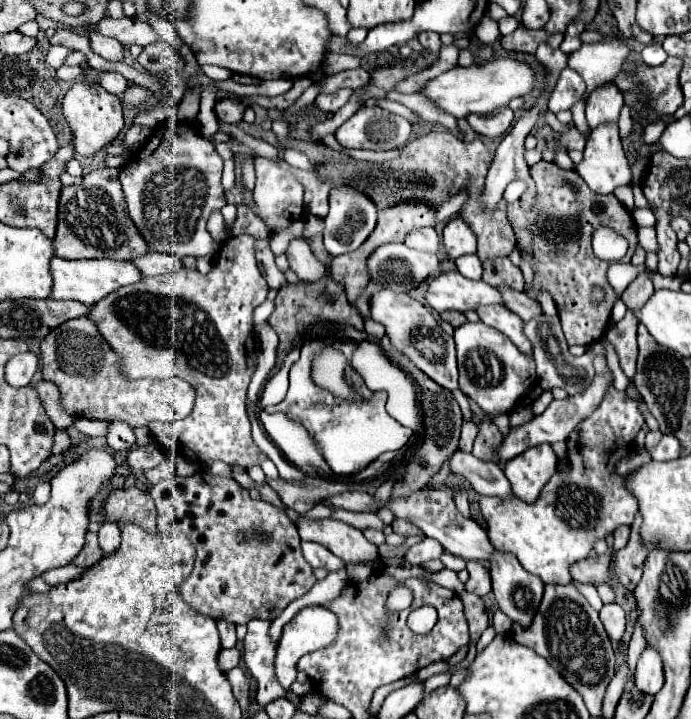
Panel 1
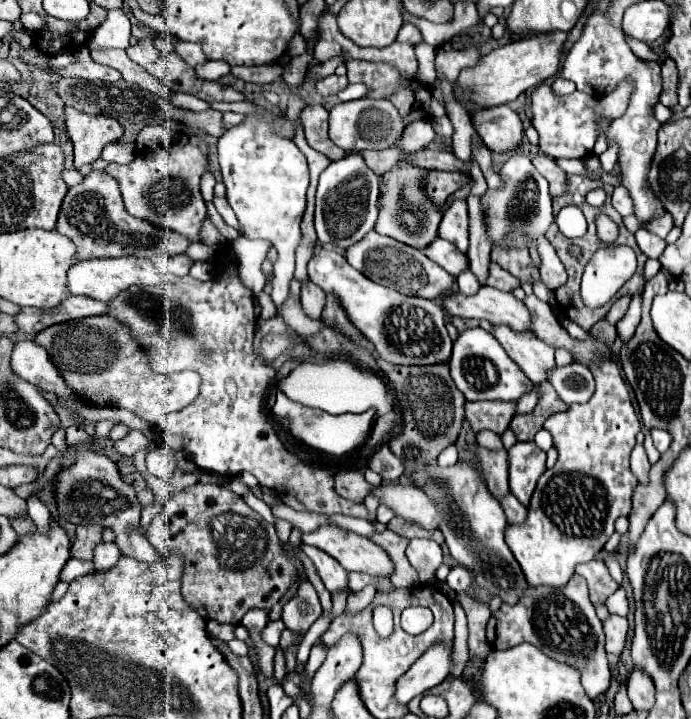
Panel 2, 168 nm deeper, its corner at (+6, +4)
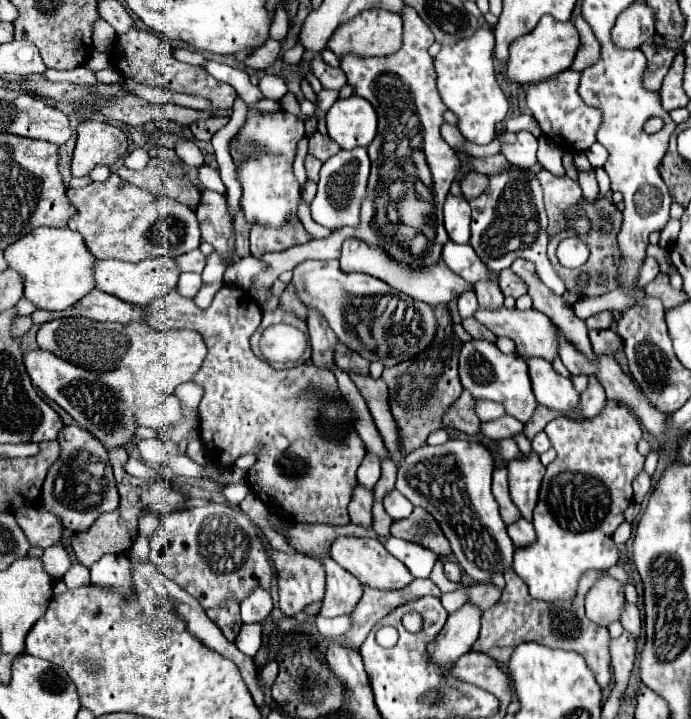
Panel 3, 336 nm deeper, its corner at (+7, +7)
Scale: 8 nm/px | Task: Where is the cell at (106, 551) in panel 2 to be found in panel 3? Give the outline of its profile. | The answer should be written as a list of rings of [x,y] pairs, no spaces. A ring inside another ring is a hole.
[[[106,555],[90,567],[92,585],[106,587],[114,591],[124,591],[124,595],[134,593],[132,565],[122,555]]]

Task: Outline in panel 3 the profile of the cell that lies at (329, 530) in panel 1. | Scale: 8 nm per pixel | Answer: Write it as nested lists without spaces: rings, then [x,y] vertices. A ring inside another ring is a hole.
[[[338,537],[332,543],[330,553],[332,553],[332,559],[342,569],[352,573],[362,585],[370,585],[374,589],[402,589],[402,587],[410,585],[410,581],[414,581],[414,577],[410,577],[410,571],[402,565],[402,561],[398,561],[394,555],[390,555],[380,539]]]

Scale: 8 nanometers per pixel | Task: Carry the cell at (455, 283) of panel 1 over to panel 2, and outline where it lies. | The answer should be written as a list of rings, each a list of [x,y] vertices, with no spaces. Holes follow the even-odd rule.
[[[481,286],[475,296],[451,292],[443,298],[443,308],[461,318],[485,318],[491,324],[507,324],[517,332],[529,330],[529,312],[511,292],[501,292],[491,286]]]

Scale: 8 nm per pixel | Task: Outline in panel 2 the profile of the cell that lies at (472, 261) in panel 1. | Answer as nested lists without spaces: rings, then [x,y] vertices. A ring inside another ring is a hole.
[[[465,268],[459,276],[457,276],[457,284],[459,284],[459,290],[463,292],[463,294],[475,294],[477,290],[479,290],[479,280],[475,278],[475,274],[469,270],[469,268]]]

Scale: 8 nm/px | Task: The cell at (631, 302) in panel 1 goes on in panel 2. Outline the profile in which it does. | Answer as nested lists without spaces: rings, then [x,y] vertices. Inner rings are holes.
[[[627,294],[627,296],[623,296],[623,298],[619,298],[613,306],[611,306],[611,310],[607,312],[607,320],[609,322],[613,322],[613,324],[617,324],[621,318],[623,318],[623,314],[627,312],[627,308],[629,308],[629,302],[631,302],[631,294]]]

